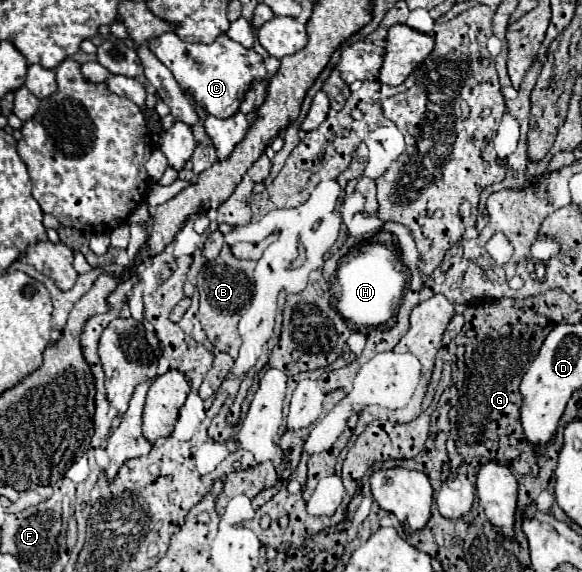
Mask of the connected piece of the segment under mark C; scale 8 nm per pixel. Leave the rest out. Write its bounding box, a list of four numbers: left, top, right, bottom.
[148,31,266,119]

